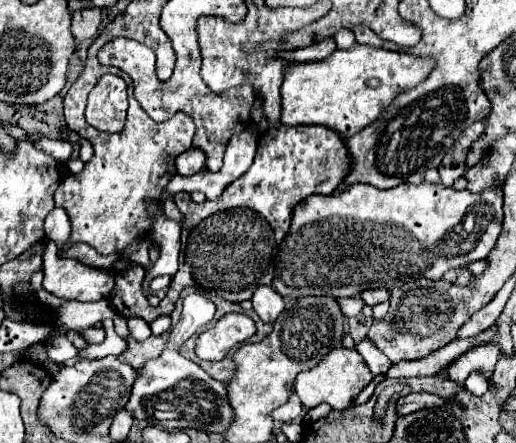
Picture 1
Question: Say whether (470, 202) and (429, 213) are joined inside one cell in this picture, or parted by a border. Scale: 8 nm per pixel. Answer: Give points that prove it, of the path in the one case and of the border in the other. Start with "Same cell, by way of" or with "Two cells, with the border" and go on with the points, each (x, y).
Same cell, by way of (462, 205), (451, 220)

